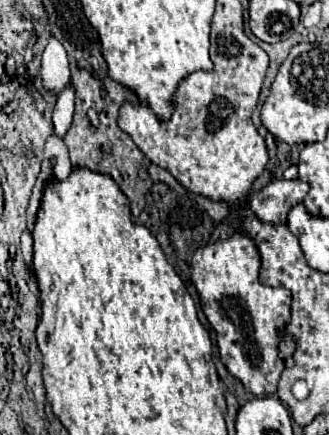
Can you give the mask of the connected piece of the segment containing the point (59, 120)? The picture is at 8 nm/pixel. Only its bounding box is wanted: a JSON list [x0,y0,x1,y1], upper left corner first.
[52,85,74,137]

